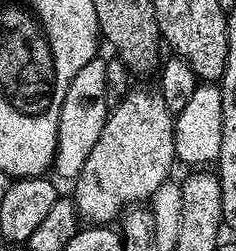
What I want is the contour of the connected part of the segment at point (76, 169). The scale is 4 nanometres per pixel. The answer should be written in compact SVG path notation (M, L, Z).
M97 57L86 61L78 73L74 73L74 81L70 81L70 89L66 89L66 97L62 97L62 113L58 113L58 141L54 171L62 178L74 181L80 176L82 165L86 165L86 157L90 157L90 149L94 149L98 136L102 133L102 125L106 125L110 104L106 93L106 62Z

